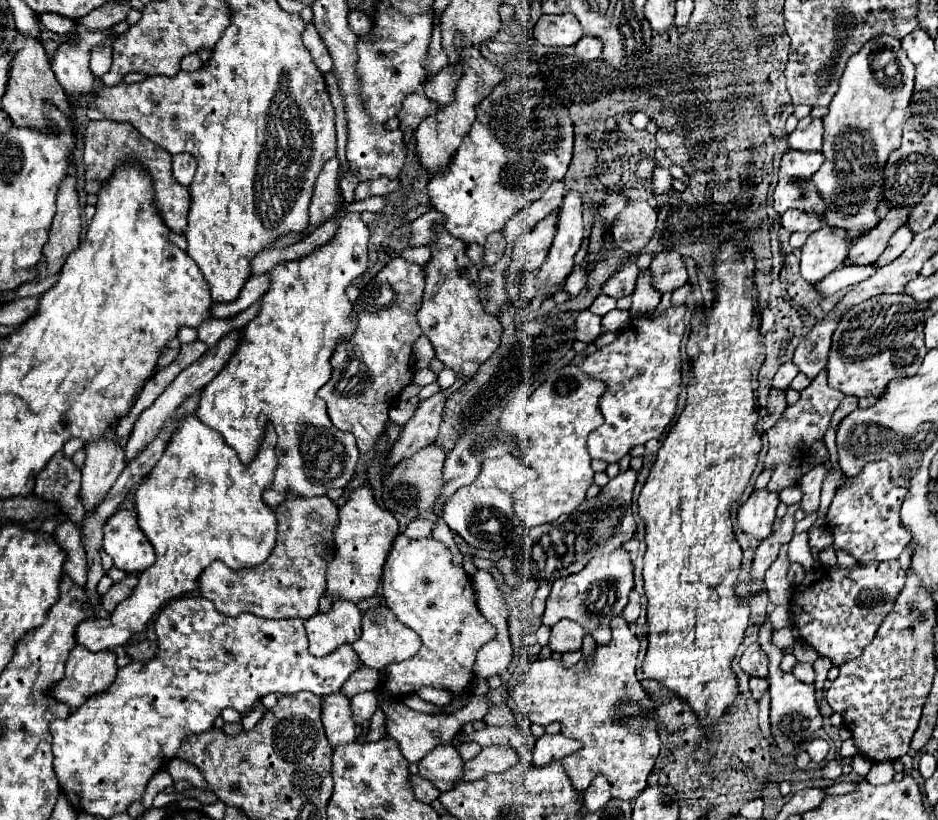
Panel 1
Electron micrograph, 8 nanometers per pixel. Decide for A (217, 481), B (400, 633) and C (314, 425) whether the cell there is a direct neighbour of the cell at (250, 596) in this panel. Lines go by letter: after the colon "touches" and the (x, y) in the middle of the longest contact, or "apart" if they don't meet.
A: touches (246, 566)
B: apart
C: touches (298, 495)

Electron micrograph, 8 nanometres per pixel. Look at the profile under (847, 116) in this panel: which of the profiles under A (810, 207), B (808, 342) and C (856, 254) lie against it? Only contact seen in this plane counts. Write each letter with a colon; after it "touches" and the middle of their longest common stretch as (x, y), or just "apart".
A: touches (816, 186)
B: apart
C: touches (865, 231)

